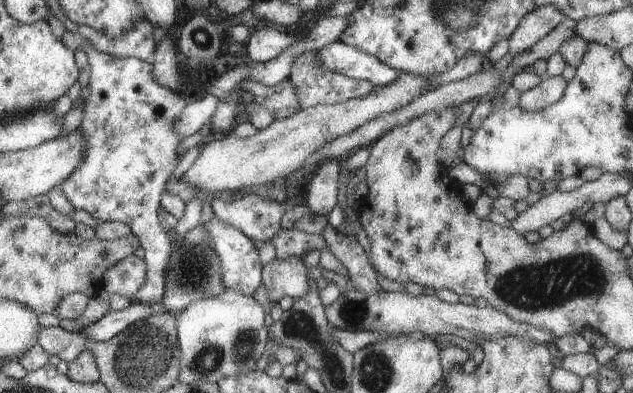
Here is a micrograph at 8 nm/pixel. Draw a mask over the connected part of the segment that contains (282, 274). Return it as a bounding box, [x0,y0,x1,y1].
[262,256,309,303]

